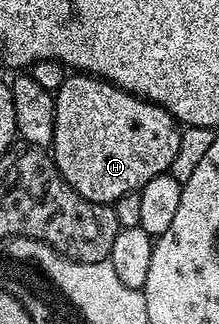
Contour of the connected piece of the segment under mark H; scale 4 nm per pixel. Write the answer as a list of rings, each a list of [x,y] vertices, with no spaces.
[[[85,73],[67,74],[64,85],[60,85],[60,89],[54,92],[54,141],[52,144],[52,158],[58,167],[58,172],[64,177],[64,181],[68,181],[68,185],[72,185],[72,189],[76,189],[76,193],[83,195],[88,201],[113,205],[117,199],[124,197],[124,193],[139,192],[148,181],[152,181],[152,177],[167,174],[171,165],[173,165],[173,158],[176,157],[180,146],[181,135],[182,132],[178,120],[173,119],[159,103],[149,103],[147,99],[142,99],[139,95],[128,93],[124,89],[120,89],[103,79],[97,79],[94,75]]]

